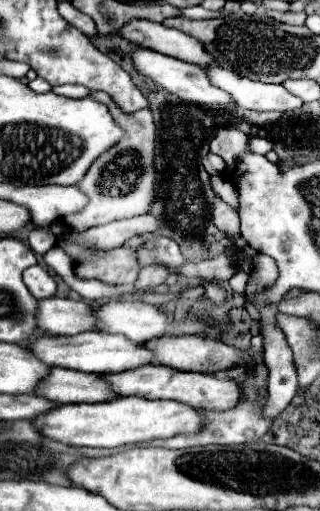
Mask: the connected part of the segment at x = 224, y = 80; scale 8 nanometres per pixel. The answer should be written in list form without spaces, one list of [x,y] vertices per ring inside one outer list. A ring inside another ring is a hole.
[[[220,66],[206,68],[206,74],[210,76],[214,86],[220,86],[228,94],[232,94],[236,104],[246,110],[290,112],[290,110],[296,110],[304,104],[298,96],[290,94],[282,84],[252,82],[252,80],[240,78],[238,74],[224,70]]]

